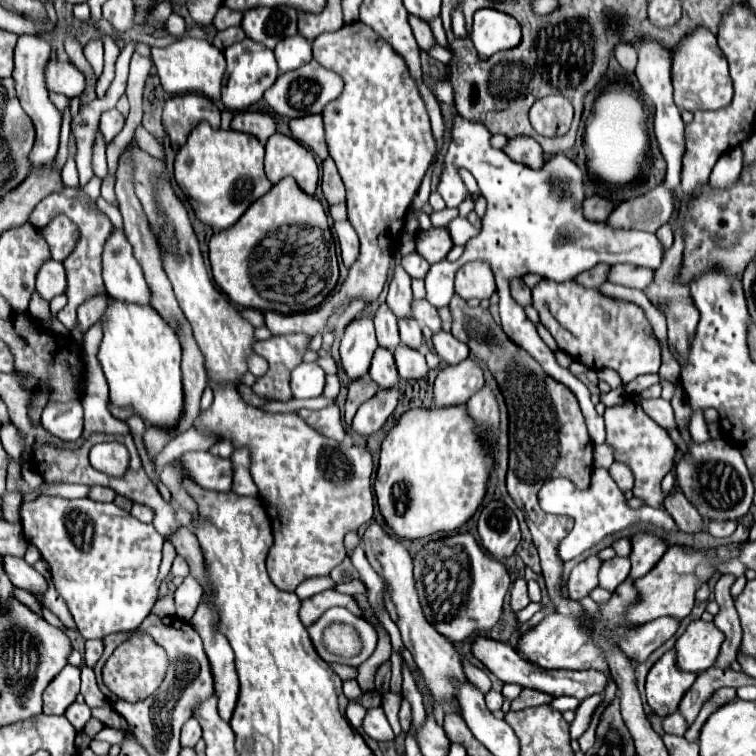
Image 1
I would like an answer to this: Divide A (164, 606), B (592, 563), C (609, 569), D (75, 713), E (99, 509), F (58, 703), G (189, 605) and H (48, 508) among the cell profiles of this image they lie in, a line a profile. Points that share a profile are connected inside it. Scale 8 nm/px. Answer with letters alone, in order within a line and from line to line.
A
B
C
D
E H
F
G

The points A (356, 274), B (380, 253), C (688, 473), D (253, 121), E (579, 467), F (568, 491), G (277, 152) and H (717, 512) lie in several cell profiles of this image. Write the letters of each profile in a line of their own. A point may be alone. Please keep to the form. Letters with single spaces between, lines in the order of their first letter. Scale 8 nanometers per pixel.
A B
C H
D
E
F
G

